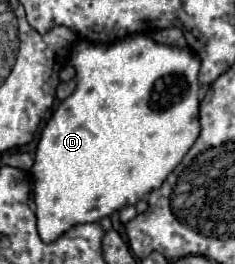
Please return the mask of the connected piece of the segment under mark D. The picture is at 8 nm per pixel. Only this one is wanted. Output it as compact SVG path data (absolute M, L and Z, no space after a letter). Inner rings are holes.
M143 33L129 35L123 41L111 44L94 44L81 41L71 51L71 65L75 67L77 89L75 89L75 93L71 97L67 97L57 107L57 111L51 117L51 121L47 121L45 129L41 131L41 139L39 139L37 153L35 153L35 163L33 163L33 175L35 175L35 191L33 193L35 193L37 231L39 237L43 241L47 241L47 243L55 241L67 229L71 229L71 227L75 227L79 223L99 221L101 217L107 217L107 215L111 215L115 211L121 211L127 205L135 205L147 193L159 189L159 185L163 185L167 175L175 169L175 165L179 165L179 161L185 157L185 153L191 149L191 145L197 141L197 137L201 133L201 125L199 125L199 97L197 97L197 93L199 93L197 73L199 73L201 61L189 47L181 49L181 47L163 45L163 43L153 41L149 35L143 35Z

